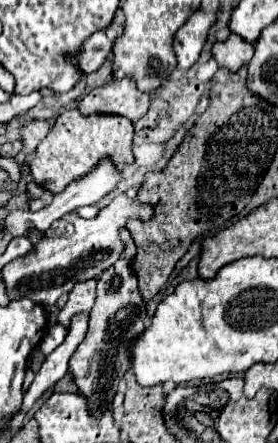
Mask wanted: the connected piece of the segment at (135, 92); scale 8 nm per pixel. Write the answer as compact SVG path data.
M127 76L127 80L111 80L87 92L81 98L77 110L83 116L89 116L91 112L121 114L131 122L135 122L147 114L149 94L139 92L139 88L135 88L135 80Z

